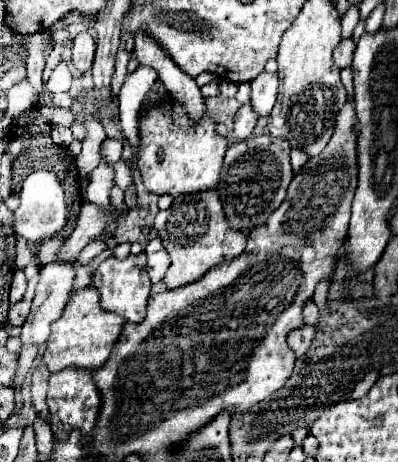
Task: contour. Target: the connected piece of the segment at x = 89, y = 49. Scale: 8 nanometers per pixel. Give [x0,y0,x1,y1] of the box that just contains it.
[73,31,95,73]

